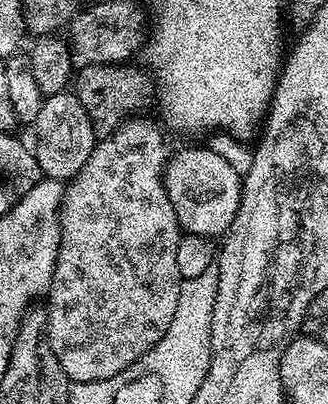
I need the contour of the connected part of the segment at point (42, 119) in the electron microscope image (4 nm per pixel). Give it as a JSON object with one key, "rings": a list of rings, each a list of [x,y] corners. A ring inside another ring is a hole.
{"rings":[[[75,91],[59,92],[44,97],[42,110],[38,110],[38,118],[34,125],[36,144],[34,151],[41,173],[50,179],[70,182],[86,166],[90,154],[96,149],[96,131],[90,126],[90,118],[86,118],[86,110],[78,102]]]}

